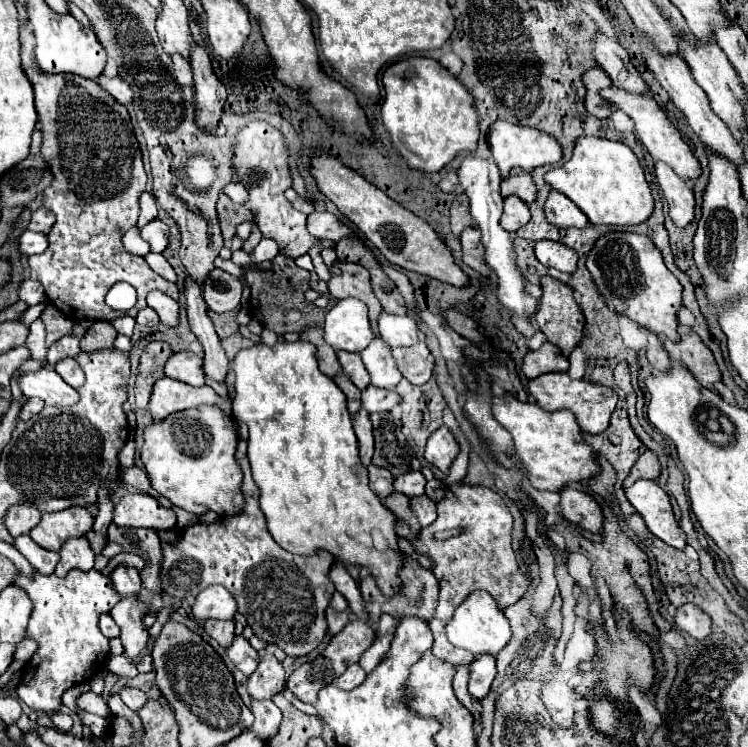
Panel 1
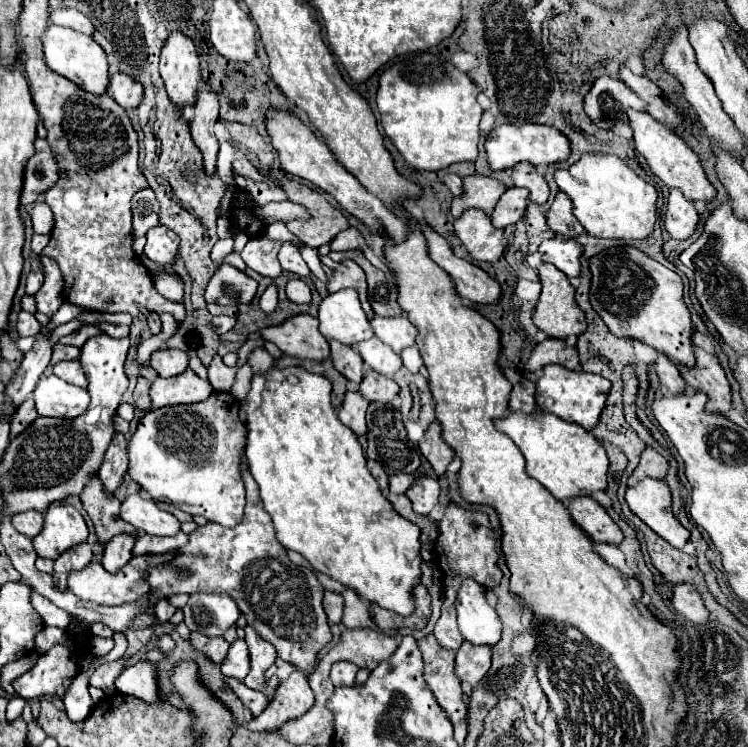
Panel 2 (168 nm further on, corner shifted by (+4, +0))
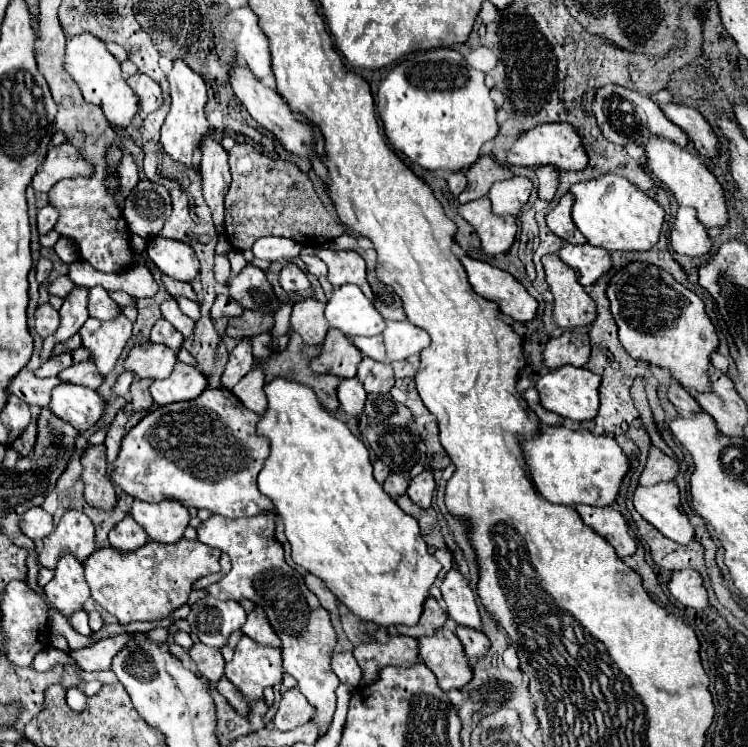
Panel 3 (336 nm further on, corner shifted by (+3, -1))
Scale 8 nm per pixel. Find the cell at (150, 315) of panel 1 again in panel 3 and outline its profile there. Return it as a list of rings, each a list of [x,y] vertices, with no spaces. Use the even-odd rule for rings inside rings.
[[[159,319],[151,329],[151,341],[153,343],[163,343],[163,345],[171,347],[173,351],[177,351],[183,343],[183,335],[169,321]]]

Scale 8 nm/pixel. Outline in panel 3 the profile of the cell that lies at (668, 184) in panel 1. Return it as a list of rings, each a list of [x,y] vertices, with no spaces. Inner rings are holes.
[[[679,207],[675,215],[675,225],[671,231],[671,247],[675,253],[701,257],[711,249],[711,239],[707,229],[697,221],[693,207]]]

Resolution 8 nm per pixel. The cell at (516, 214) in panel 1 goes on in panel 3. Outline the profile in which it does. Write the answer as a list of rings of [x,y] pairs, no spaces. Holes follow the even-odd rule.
[[[513,177],[509,181],[499,181],[491,187],[489,199],[495,215],[515,215],[523,209],[531,195],[531,181],[525,177]]]

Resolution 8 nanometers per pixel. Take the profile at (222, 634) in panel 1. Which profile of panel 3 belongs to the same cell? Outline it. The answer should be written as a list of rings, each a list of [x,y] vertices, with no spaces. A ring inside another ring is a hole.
[[[195,643],[189,653],[191,653],[191,659],[197,665],[197,671],[203,677],[207,677],[211,683],[217,683],[223,677],[223,665],[225,665],[225,661],[223,661],[221,649],[207,647],[203,643]]]

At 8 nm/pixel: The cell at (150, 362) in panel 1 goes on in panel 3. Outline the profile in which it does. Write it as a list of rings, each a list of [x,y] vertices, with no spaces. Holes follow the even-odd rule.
[[[137,379],[131,385],[131,399],[129,399],[129,409],[131,411],[141,411],[141,409],[149,409],[153,405],[153,399],[149,395],[149,387],[151,387],[153,379]]]

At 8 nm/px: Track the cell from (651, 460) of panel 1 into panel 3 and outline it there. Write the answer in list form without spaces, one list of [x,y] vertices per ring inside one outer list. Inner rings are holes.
[[[651,447],[645,461],[645,469],[639,475],[639,485],[655,485],[661,481],[673,481],[677,471],[679,471],[679,465],[671,457],[667,457],[657,447]]]

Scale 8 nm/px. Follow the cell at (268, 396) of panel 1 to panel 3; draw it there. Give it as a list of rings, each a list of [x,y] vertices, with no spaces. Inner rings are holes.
[[[277,377],[277,379],[273,379],[273,381],[269,381],[265,385],[265,395],[267,395],[267,411],[261,415],[261,419],[257,423],[257,433],[261,437],[269,439],[271,451],[269,451],[269,457],[263,463],[261,473],[259,473],[259,491],[273,501],[275,511],[277,511],[277,515],[281,517],[281,521],[285,525],[285,535],[287,535],[287,541],[291,543],[291,549],[293,549],[293,561],[297,565],[301,565],[303,569],[307,569],[309,573],[313,573],[319,579],[323,579],[325,585],[333,591],[333,595],[343,605],[347,605],[355,615],[359,615],[363,621],[373,621],[373,623],[377,623],[381,627],[397,625],[397,623],[415,625],[419,621],[421,611],[423,611],[423,603],[429,597],[429,587],[435,583],[437,573],[441,569],[441,565],[435,561],[435,557],[429,555],[417,521],[411,515],[403,513],[397,507],[397,503],[383,491],[383,487],[373,479],[373,467],[371,467],[371,461],[369,461],[369,451],[363,445],[363,441],[359,441],[359,438],[349,431],[349,427],[341,419],[337,419],[333,413],[329,413],[319,403],[319,397],[315,395],[315,391],[311,391],[311,387],[307,387],[303,383],[287,381],[283,377]]]

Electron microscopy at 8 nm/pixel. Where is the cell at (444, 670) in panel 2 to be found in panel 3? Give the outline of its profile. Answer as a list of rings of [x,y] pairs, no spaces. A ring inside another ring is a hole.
[[[441,627],[433,635],[419,639],[419,657],[435,673],[443,691],[461,689],[473,677],[461,641],[449,627]]]

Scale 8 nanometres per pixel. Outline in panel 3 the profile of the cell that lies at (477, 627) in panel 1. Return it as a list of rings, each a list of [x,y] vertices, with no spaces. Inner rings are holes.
[[[451,569],[447,577],[439,581],[439,589],[443,593],[447,613],[453,621],[457,625],[481,631],[481,613],[475,601],[475,593],[457,569]]]

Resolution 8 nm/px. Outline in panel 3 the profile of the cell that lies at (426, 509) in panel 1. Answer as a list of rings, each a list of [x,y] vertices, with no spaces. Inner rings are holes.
[[[425,469],[423,473],[419,473],[417,477],[411,479],[409,489],[407,489],[407,495],[421,509],[429,509],[431,507],[431,501],[433,501],[433,491],[435,491],[433,473],[429,469]]]

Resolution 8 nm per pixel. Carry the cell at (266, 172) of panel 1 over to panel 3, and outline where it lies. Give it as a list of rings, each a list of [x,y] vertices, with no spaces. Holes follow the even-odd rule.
[[[301,255],[301,261],[305,263],[307,273],[311,273],[311,275],[315,275],[315,277],[327,275],[327,265],[325,265],[317,255]]]

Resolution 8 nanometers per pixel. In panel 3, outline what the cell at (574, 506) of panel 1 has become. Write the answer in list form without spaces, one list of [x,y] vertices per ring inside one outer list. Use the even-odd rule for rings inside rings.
[[[575,505],[577,513],[585,519],[591,529],[607,539],[607,543],[613,545],[617,555],[629,557],[635,553],[635,541],[629,535],[629,527],[623,519],[623,515],[613,507],[591,507],[591,505]]]

